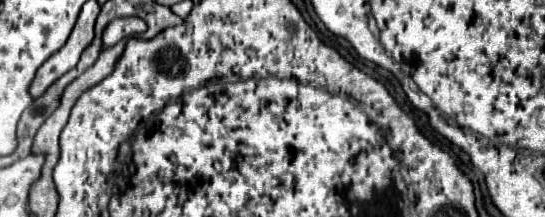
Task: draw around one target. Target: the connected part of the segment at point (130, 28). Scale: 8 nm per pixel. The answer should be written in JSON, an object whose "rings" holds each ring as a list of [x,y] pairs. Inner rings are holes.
{"rings":[[[133,16],[131,18],[117,18],[103,32],[103,50],[115,46],[121,38],[141,34],[145,30],[147,30],[147,24],[139,18],[133,18]]]}

